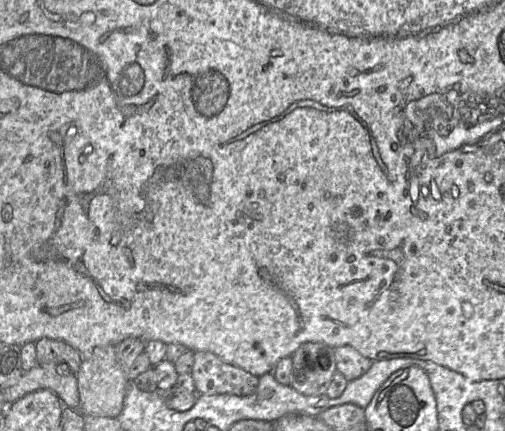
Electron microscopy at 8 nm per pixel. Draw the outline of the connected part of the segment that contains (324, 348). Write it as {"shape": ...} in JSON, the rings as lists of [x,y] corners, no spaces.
{"shape":[[[307,342],[291,358],[290,386],[306,396],[326,394],[337,371],[334,348],[320,342]]]}

